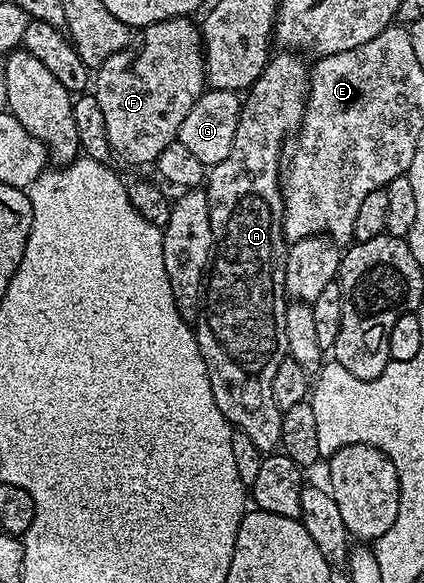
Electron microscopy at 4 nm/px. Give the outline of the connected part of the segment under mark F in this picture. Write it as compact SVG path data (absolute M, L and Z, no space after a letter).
M170 16L162 22L154 22L147 24L139 33L140 45L136 48L136 53L132 56L132 61L128 64L127 51L118 54L110 54L110 58L106 58L106 62L101 64L94 72L94 95L98 106L102 110L102 118L106 122L106 134L108 135L108 147L113 153L116 152L124 160L129 160L132 164L148 164L155 165L158 154L162 154L162 150L166 150L166 146L170 146L177 139L180 127L182 126L182 118L186 118L186 114L190 114L190 110L194 106L194 102L206 90L206 61L204 59L204 46L202 43L202 32L192 18L188 16Z

